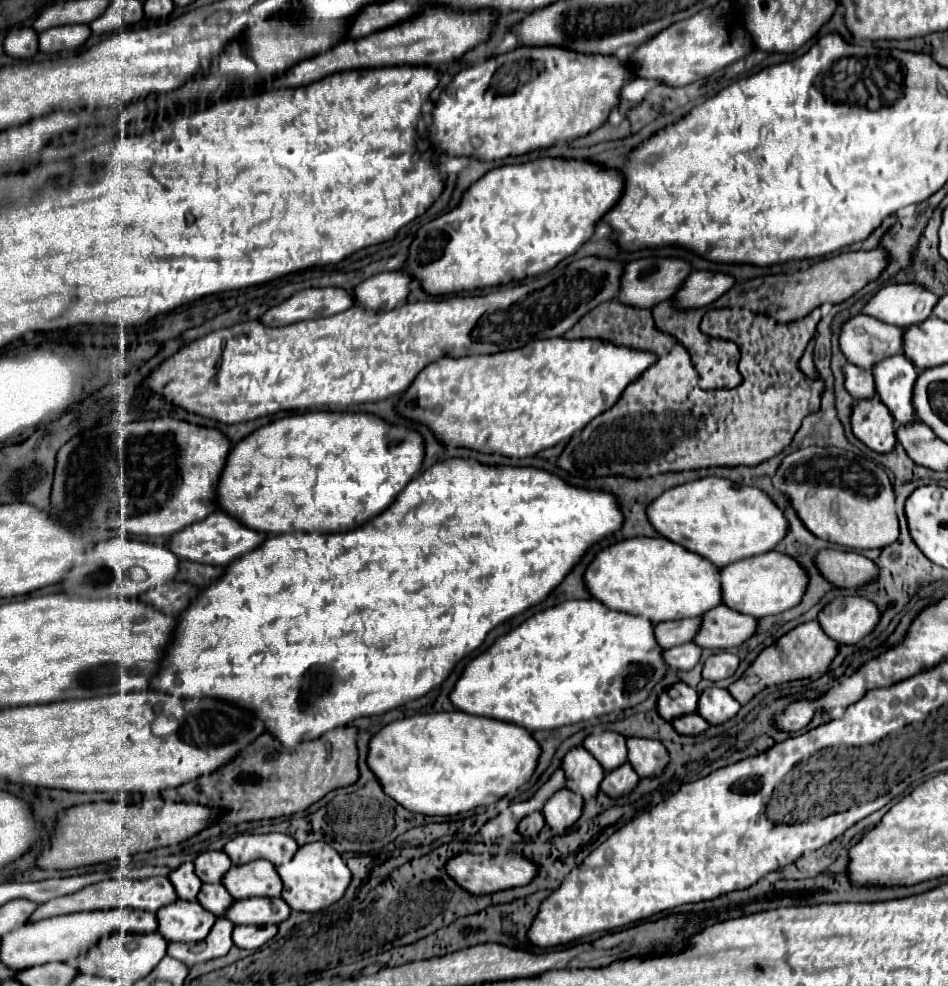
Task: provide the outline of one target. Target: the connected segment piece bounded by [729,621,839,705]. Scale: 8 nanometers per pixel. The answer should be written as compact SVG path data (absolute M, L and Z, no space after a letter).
M819 621L803 623L795 627L793 631L789 631L787 635L783 635L775 645L763 649L759 657L753 661L753 665L743 673L743 677L729 687L729 693L733 695L735 701L739 701L741 705L747 705L757 693L761 693L769 685L781 685L781 683L823 673L831 665L831 661L837 657L837 653L839 653L839 643L825 635Z

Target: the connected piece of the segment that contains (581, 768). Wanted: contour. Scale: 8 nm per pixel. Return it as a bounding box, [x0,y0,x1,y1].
[563,747,605,799]

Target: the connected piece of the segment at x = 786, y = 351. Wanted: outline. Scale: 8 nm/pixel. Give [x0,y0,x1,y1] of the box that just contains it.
[557,301,825,477]

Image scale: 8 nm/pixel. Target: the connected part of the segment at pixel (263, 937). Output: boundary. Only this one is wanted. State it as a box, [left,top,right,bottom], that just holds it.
[233,925,277,949]

